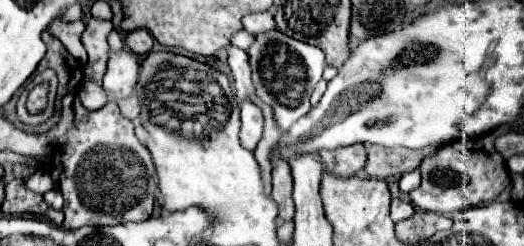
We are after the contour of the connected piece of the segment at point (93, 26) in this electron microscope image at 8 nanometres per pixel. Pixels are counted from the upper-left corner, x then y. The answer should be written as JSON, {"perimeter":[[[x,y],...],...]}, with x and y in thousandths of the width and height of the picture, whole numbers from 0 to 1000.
{"perimeter":[[[174,77],[166,93],[166,118],[158,134],[158,183],[170,215],[170,256],[160,268],[160,305],[168,305],[174,325],[185,337],[195,333],[197,297],[204,280],[208,248],[208,175],[204,150],[216,126],[212,85],[189,85]]]}

